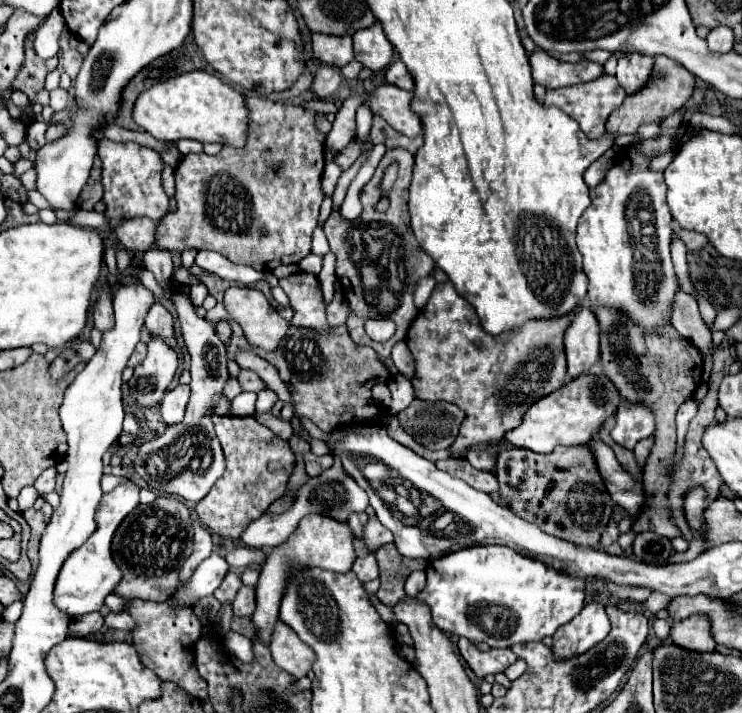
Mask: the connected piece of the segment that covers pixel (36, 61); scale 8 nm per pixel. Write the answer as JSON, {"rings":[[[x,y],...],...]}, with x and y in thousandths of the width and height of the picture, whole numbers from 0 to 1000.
{"rings":[[[40,46],[35,52],[35,60],[32,60],[32,72],[35,72],[35,83],[22,105],[22,111],[16,114],[16,125],[24,125],[30,130],[35,130],[38,136],[49,136],[49,130],[59,122],[59,111],[67,100],[73,100],[78,94],[78,80],[70,80],[65,86],[54,83],[49,74],[46,74],[46,46]]]}

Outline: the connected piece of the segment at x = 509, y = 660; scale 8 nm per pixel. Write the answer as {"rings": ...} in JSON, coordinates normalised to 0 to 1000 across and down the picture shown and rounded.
{"rings":[[[620,896],[617,899],[617,910],[620,910],[620,919],[625,921],[625,927],[631,930],[631,935],[647,952],[652,952],[660,944],[663,947],[677,944],[685,933],[690,933],[698,924],[687,910],[658,910],[658,913],[647,913],[631,896]]]}

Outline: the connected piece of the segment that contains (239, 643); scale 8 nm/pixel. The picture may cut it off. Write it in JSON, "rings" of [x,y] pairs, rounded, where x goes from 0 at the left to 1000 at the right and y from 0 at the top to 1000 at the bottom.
{"rings":[[[305,888],[302,891],[302,905],[307,910],[313,910],[318,916],[318,921],[323,921],[326,927],[340,927],[340,899],[329,891],[321,891],[321,888]]]}

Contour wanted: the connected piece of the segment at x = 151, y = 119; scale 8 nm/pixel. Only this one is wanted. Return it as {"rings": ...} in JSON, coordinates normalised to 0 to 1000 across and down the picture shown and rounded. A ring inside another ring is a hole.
{"rings":[[[278,100],[248,102],[194,128],[194,133],[183,139],[178,164],[194,184],[216,198],[261,195],[270,201],[299,201],[313,206],[332,203],[337,173],[332,136]]]}

